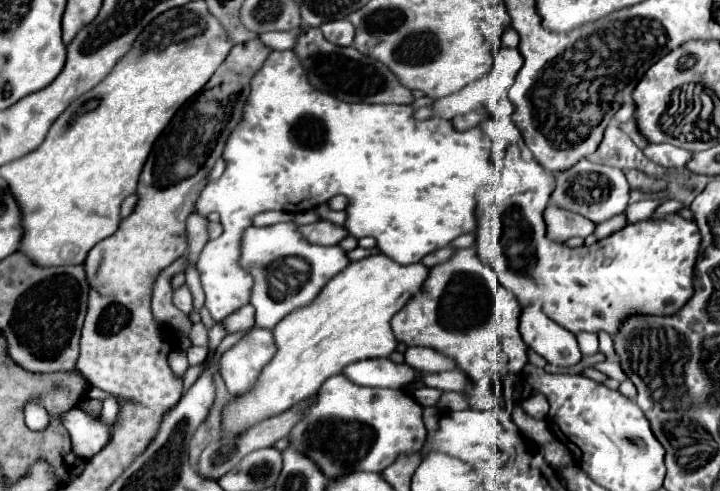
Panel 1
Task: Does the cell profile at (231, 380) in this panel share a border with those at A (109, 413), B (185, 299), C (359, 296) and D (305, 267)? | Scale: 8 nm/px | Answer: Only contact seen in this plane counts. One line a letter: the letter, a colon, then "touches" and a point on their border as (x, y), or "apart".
A: apart
B: apart
C: touches (261, 370)
D: touches (264, 328)

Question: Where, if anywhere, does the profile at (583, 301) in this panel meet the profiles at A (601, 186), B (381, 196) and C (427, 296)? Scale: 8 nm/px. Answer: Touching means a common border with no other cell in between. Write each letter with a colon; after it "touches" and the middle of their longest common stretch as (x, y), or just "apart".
A: touches (553, 190)
B: touches (475, 214)
C: touches (496, 279)

